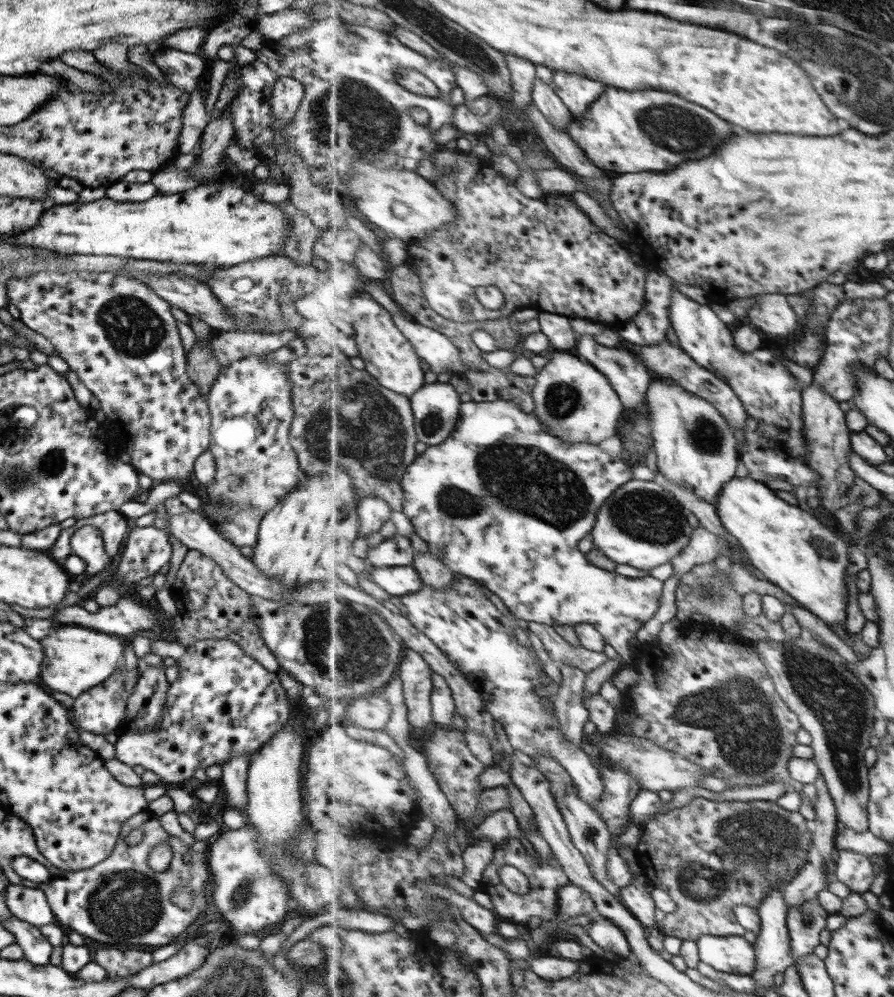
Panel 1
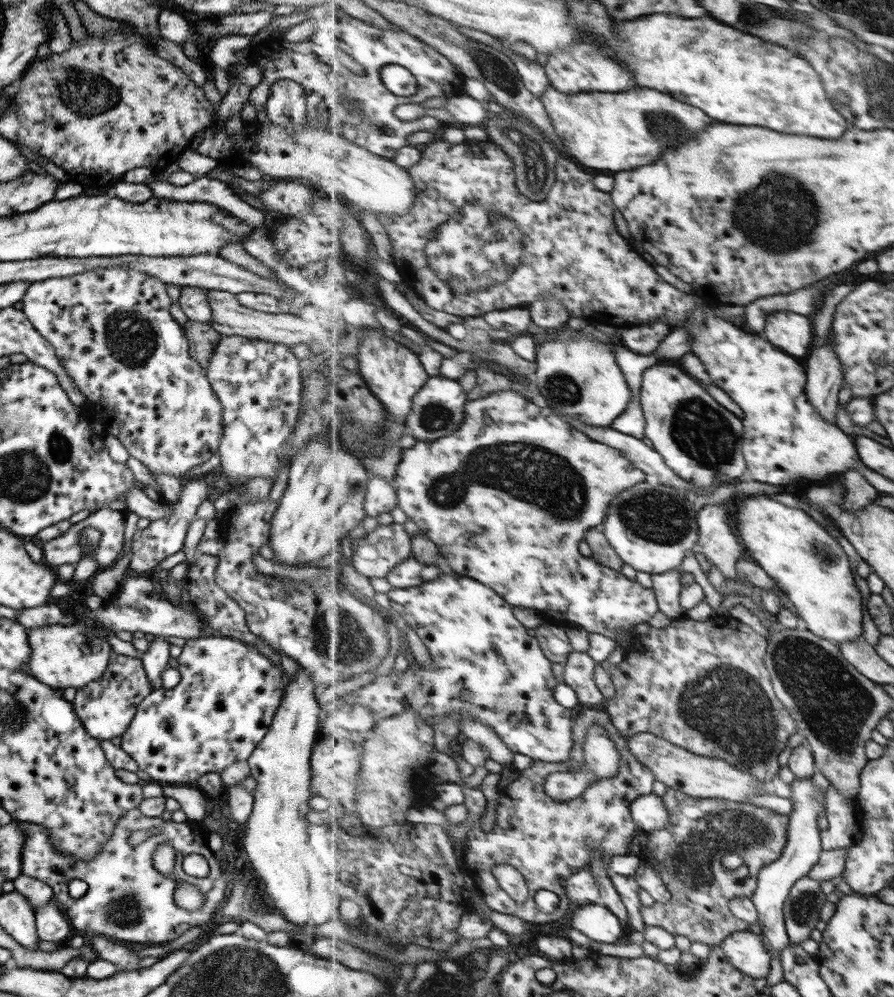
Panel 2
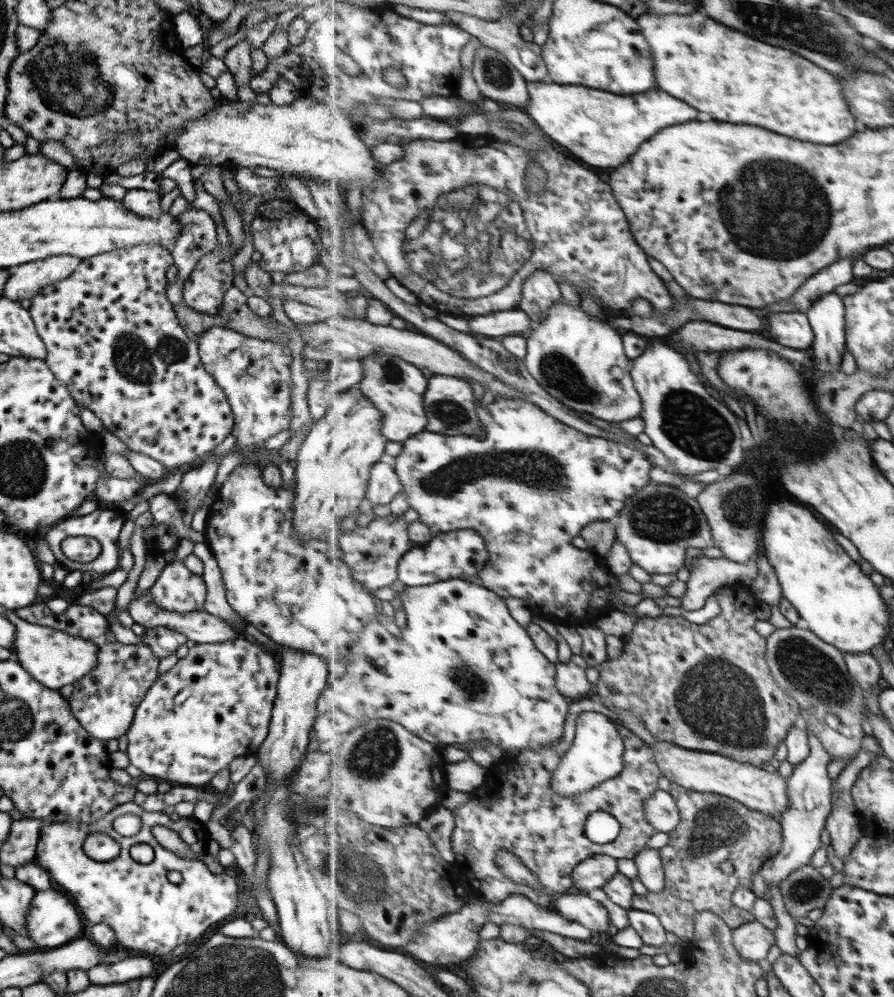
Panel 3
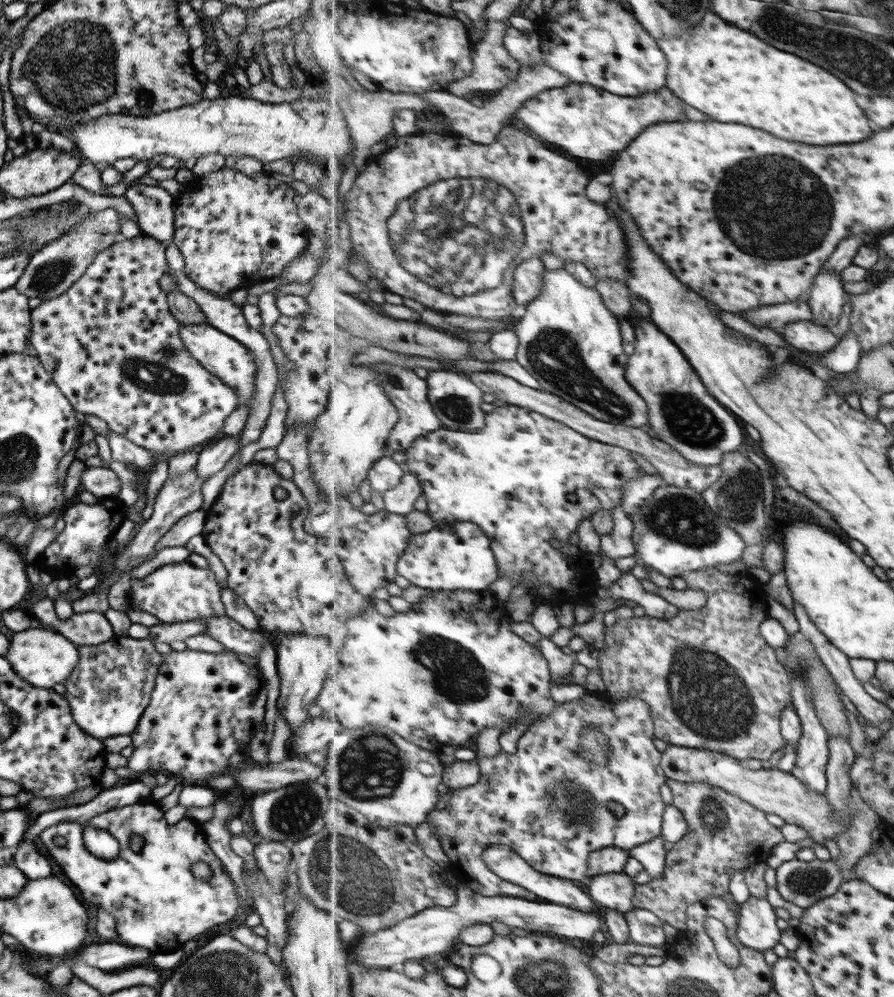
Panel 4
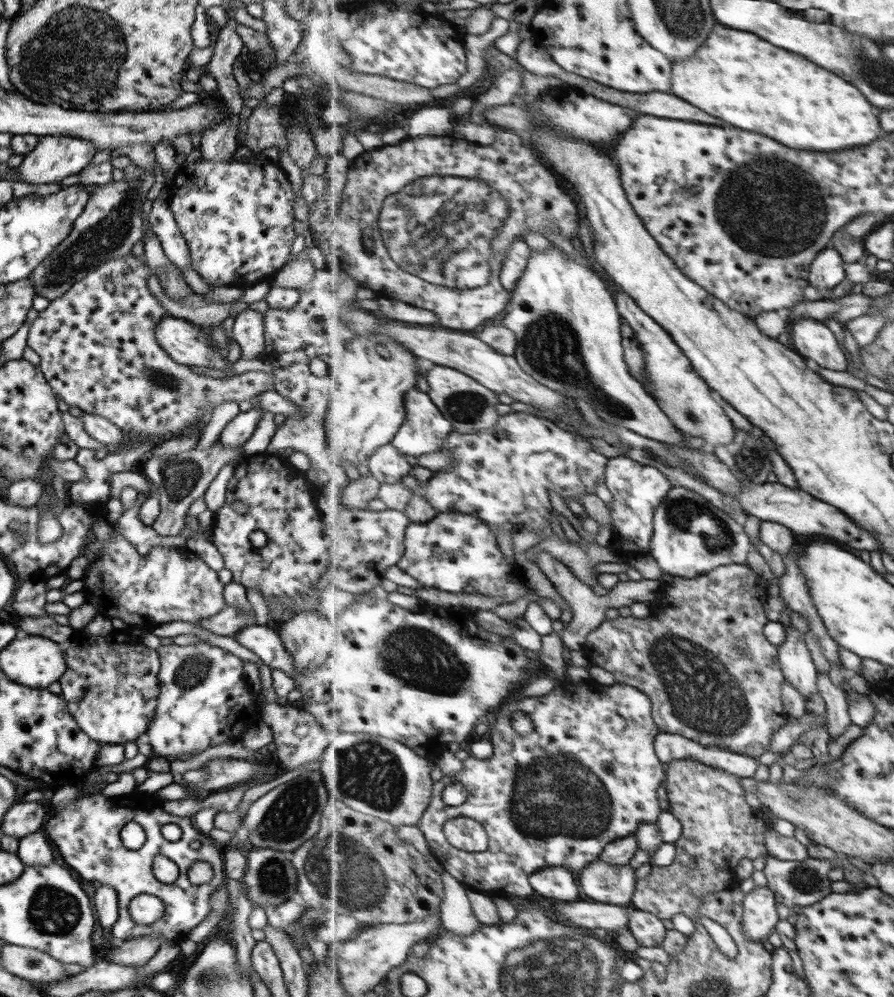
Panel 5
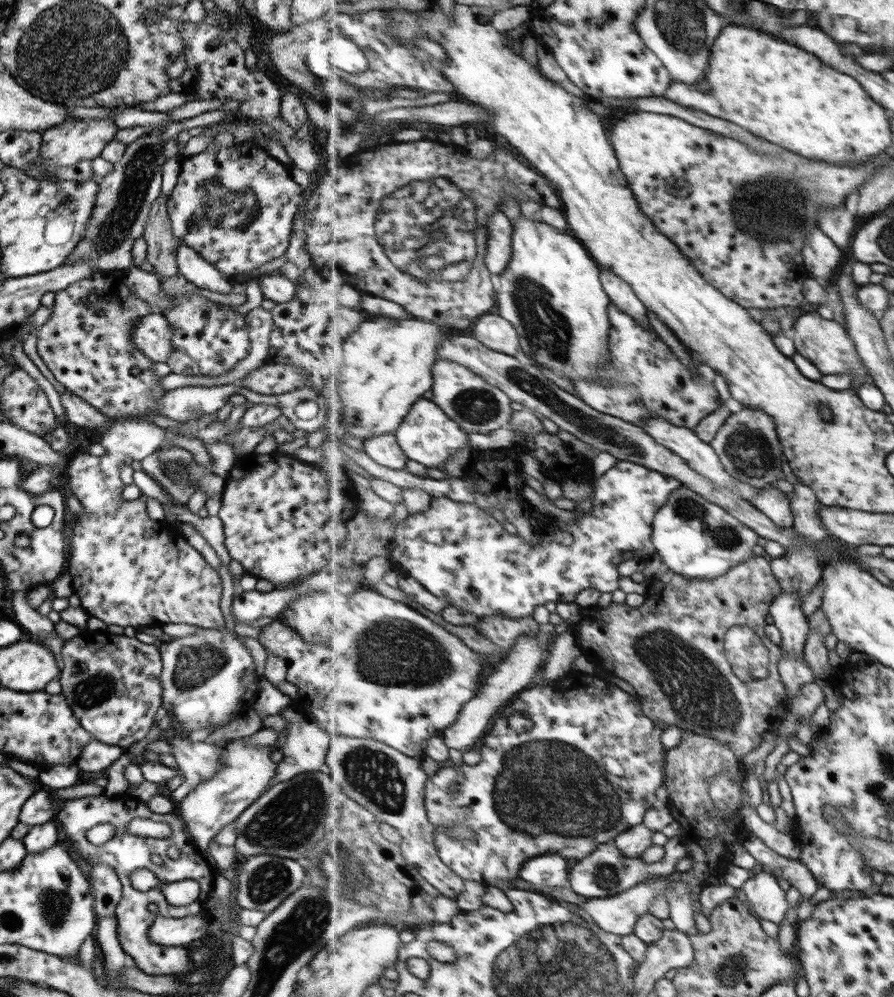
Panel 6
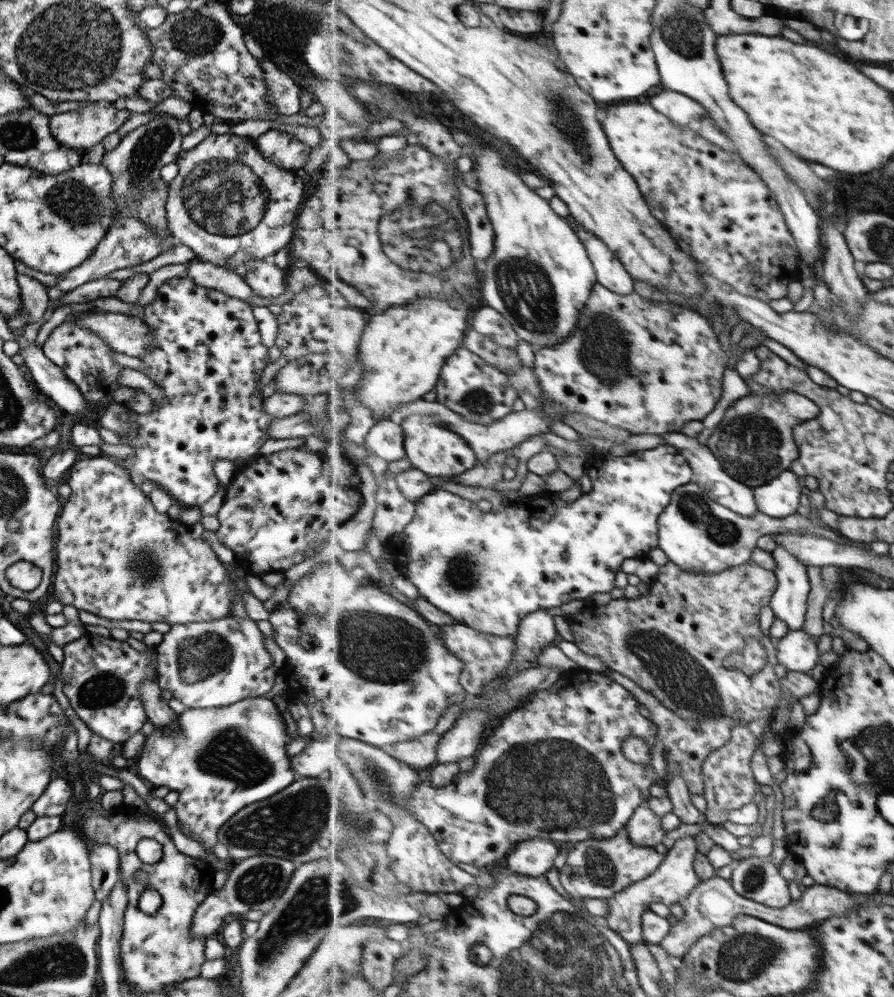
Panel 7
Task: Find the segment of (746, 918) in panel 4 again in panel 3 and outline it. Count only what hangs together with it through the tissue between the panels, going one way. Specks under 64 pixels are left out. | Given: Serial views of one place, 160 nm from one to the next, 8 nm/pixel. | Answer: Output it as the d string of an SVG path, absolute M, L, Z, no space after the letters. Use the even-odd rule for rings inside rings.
M752 920L736 928L732 934L734 945L747 961L766 963L771 946L777 944L776 931L769 930L761 922Z

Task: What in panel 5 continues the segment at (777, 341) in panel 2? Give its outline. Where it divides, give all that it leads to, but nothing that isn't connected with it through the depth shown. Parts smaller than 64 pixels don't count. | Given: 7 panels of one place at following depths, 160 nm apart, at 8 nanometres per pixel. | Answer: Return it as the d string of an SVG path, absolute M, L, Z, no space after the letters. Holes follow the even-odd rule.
M805 318L790 324L791 341L799 355L832 371L847 372L849 362L839 346L837 336L825 323Z

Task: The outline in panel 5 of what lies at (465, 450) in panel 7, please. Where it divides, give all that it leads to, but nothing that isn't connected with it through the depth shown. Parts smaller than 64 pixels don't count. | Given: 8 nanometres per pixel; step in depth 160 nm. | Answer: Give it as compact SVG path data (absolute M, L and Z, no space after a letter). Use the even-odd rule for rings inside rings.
M411 388L405 407L408 412L406 422L391 443L401 454L414 457L441 450L455 427L442 415L428 393Z

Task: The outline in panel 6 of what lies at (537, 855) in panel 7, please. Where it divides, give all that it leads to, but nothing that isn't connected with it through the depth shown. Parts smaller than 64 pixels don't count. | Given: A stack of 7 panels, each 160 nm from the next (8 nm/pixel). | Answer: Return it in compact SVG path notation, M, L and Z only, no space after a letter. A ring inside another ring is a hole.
M547 854L541 858L533 858L527 861L527 866L523 868L525 870L521 870L520 879L529 880L539 890L541 888L568 888L571 866L559 854Z

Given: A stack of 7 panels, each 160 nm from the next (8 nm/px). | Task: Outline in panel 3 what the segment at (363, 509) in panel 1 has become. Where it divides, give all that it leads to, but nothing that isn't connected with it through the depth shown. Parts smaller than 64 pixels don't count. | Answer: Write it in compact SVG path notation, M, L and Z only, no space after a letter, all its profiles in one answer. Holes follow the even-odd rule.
M378 462L374 465L369 480L369 491L367 496L367 506L377 506L377 504L390 504L403 492L404 487L396 467L385 462Z

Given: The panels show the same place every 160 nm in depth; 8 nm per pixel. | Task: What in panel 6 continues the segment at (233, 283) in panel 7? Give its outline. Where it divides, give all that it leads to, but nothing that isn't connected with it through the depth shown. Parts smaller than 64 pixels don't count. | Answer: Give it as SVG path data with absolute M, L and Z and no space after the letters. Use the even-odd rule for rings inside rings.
M177 244L175 258L178 273L197 288L223 294L231 292L232 278L213 268L186 244Z

